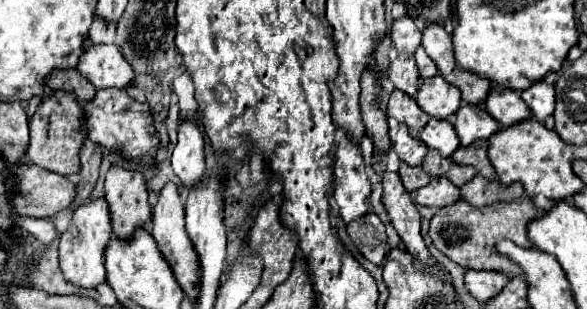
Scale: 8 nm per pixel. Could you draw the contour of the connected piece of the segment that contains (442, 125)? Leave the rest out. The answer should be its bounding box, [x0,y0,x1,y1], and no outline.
[419,119,461,157]

